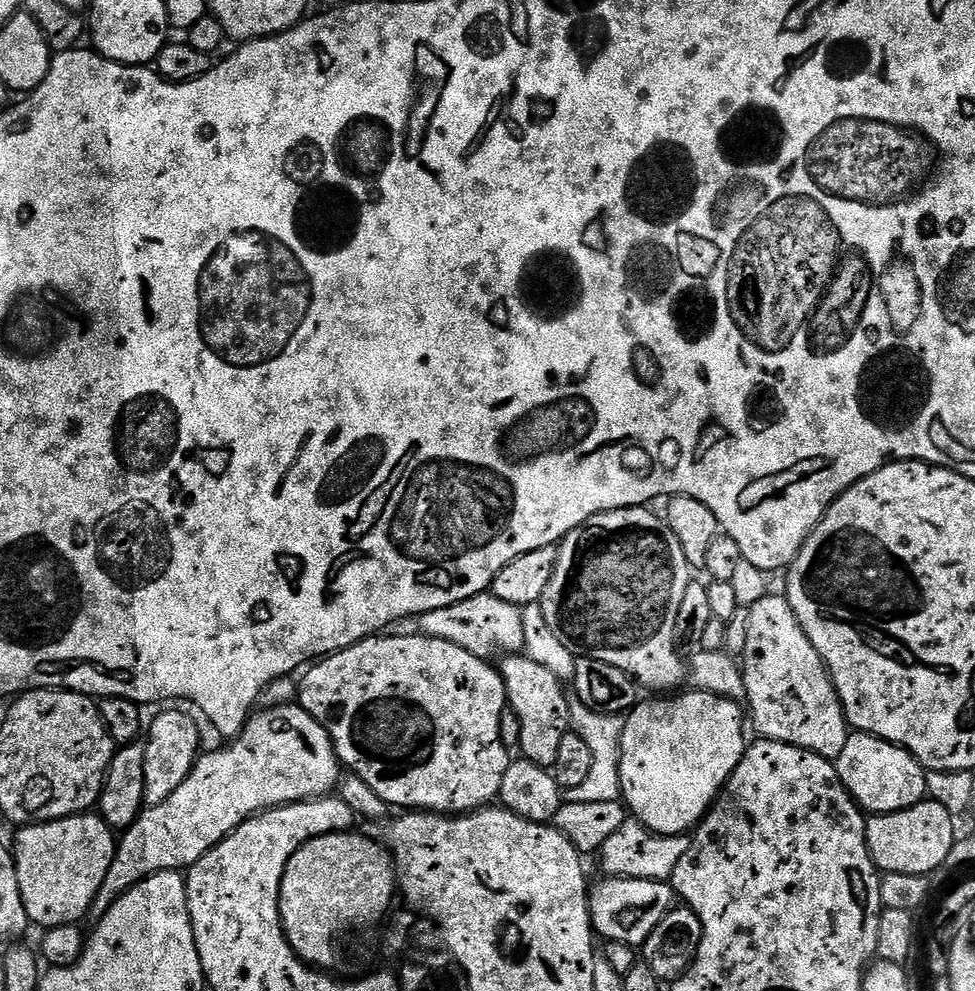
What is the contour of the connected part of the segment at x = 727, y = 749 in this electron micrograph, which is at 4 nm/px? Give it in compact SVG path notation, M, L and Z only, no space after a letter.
M687 691L667 698L641 699L624 716L622 800L635 819L663 836L678 836L699 825L734 774L746 747L746 712L737 701L710 692Z

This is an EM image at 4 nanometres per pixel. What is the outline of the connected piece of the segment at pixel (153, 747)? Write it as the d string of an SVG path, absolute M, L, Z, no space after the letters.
M160 712L146 728L148 740L144 744L146 754L146 778L144 779L144 803L151 806L166 802L196 766L201 755L200 728L184 712Z

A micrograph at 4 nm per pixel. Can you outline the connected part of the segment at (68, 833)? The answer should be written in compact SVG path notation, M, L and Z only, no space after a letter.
M81 814L48 824L30 824L17 832L14 855L18 886L22 886L29 921L41 924L44 930L83 921L116 853L114 829L99 814Z

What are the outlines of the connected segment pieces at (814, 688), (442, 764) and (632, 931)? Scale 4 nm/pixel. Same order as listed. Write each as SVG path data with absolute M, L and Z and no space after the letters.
M766 595L749 612L742 669L751 727L753 724L763 739L793 744L835 761L846 746L850 725L824 659L806 638L787 596Z
M377 634L368 637L367 640L360 640L354 646L344 648L340 652L333 652L330 656L325 656L319 662L313 663L299 677L298 680L298 704L299 707L305 708L311 716L316 719L326 730L326 734L332 739L332 745L336 747L336 757L340 759L341 765L351 775L362 778L362 782L366 782L374 790L374 794L378 794L378 798L382 798L389 806L396 810L427 810L437 814L467 814L469 812L477 811L481 808L487 808L499 797L502 790L502 778L506 774L508 765L510 763L510 749L502 742L502 734L500 733L500 719L502 714L508 708L508 695L504 689L504 680L500 677L499 671L495 667L491 668L491 663L488 660L478 658L474 654L470 654L470 650L462 650L462 646L454 646L454 642L446 642L442 638L434 638L433 636L425 636L423 634L415 634L416 636L388 636L392 634Z
M604 878L601 881L597 888L595 885L591 889L588 898L595 935L605 936L603 939L608 942L643 946L646 938L654 934L654 926L658 926L674 906L671 883L634 878Z

